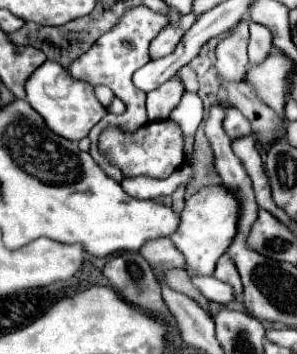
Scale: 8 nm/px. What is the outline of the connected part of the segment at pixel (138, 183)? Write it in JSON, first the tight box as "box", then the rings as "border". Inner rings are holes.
{"box":[122,167,192,199],"border":[[[178,167],[168,179],[158,181],[150,177],[134,177],[134,179],[124,179],[122,189],[130,193],[134,199],[158,199],[162,195],[172,195],[174,189],[180,183],[188,183],[192,177],[190,167]]]}

